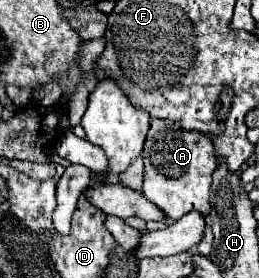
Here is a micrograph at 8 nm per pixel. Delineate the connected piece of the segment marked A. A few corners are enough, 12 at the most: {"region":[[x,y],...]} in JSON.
{"region":[[152,120],[144,196],[176,222],[210,214],[214,146]]}

